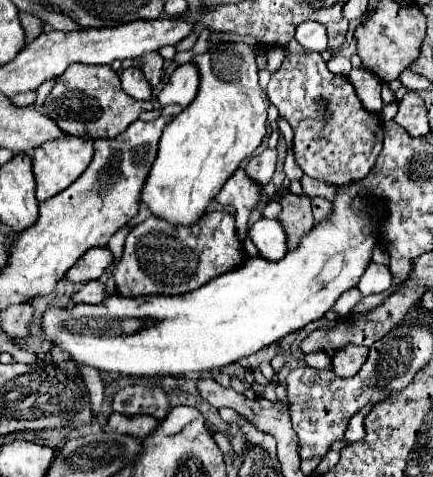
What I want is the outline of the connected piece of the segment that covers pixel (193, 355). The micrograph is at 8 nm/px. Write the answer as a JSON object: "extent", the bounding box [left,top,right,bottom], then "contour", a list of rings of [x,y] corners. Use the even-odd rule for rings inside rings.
{"extent":[40,184,376,376],"contour":[[[350,184],[346,192],[336,192],[334,214],[322,224],[314,226],[308,236],[302,238],[300,246],[288,252],[282,260],[270,262],[266,258],[250,258],[240,270],[232,270],[230,274],[222,274],[208,282],[206,286],[182,294],[182,296],[142,296],[142,298],[122,298],[120,294],[112,294],[98,306],[90,304],[74,304],[68,308],[50,306],[44,310],[40,320],[40,332],[54,346],[60,346],[68,352],[70,360],[76,364],[92,366],[100,372],[122,374],[122,376],[188,376],[194,372],[210,372],[224,368],[240,358],[256,354],[258,350],[270,346],[272,342],[288,336],[294,330],[304,328],[308,322],[322,318],[342,292],[354,288],[366,270],[372,248],[376,244],[374,232],[374,204],[364,194],[358,184]],[[136,318],[142,320],[144,326],[134,334],[114,334],[110,330],[112,320]]]}

